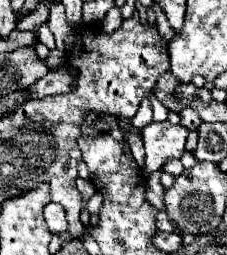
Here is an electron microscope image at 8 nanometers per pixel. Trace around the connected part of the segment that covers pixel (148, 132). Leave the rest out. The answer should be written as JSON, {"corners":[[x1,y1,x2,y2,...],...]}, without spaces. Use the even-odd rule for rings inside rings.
{"corners":[[151,122,143,128,143,144,147,152,147,174,157,172,167,158,181,158,185,150,187,128,171,122]]}

